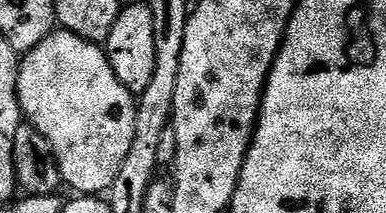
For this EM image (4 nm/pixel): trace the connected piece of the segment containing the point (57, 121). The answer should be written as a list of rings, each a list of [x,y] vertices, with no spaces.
[[[53,30],[46,39],[20,61],[18,98],[23,119],[34,125],[50,142],[60,167],[60,178],[76,194],[104,194],[112,187],[130,146],[134,143],[137,97],[118,82],[108,61],[107,51],[99,44],[78,38],[73,32]]]

